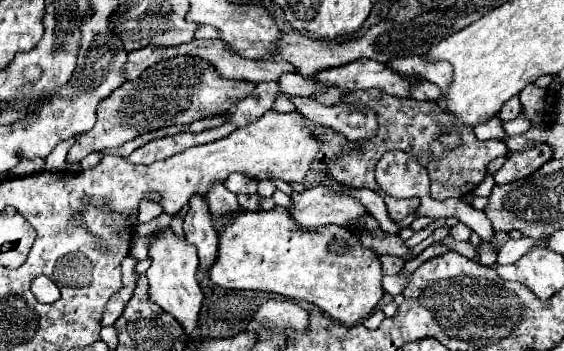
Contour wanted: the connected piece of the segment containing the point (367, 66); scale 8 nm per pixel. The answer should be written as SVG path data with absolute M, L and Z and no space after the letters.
M356 60L338 68L326 68L314 74L314 78L320 84L328 84L346 92L378 88L386 94L394 94L400 98L408 98L410 86L412 82L416 82L416 78L398 76L384 64L372 60Z

